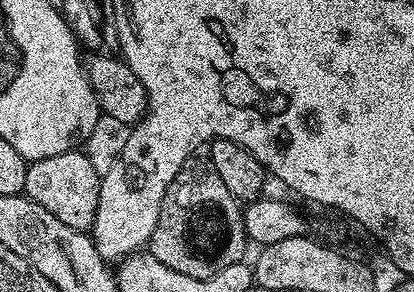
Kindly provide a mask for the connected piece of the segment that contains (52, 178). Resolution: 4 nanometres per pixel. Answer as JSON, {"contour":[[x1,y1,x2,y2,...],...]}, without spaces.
{"contour":[[68,149,59,155,47,155,47,159,30,161,25,167,25,191,24,196,31,198,39,207,47,207,55,219,67,223,67,227,82,231,92,230,95,219,95,207,99,207,99,187,101,186,101,174,91,167,91,159,80,149]]}

